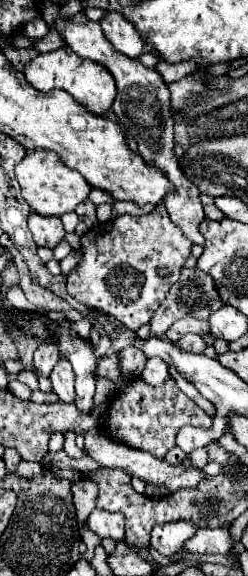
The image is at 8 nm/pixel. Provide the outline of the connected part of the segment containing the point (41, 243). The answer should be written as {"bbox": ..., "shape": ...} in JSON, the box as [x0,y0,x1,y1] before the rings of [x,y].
{"bbox":[28,213,64,249],"shape":[[[30,213],[28,229],[32,231],[38,247],[54,249],[64,239],[64,227],[60,217],[42,217],[38,213]]]}

